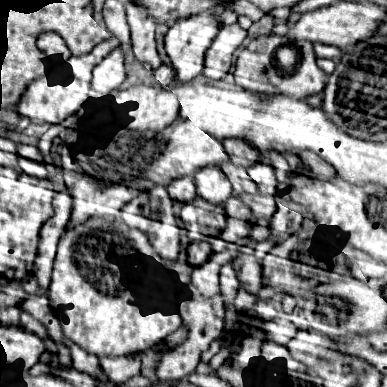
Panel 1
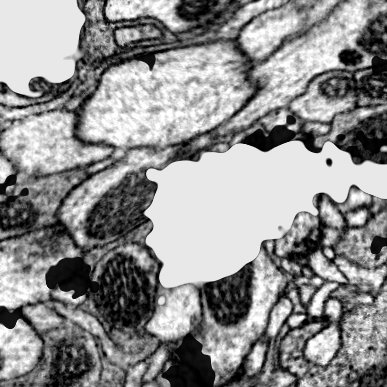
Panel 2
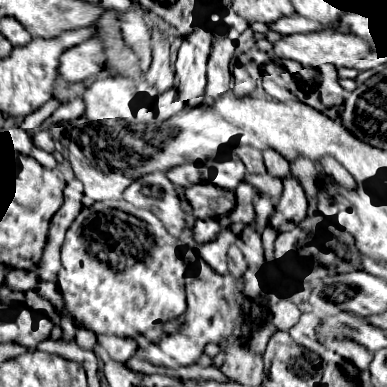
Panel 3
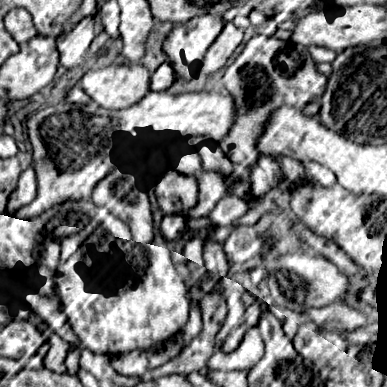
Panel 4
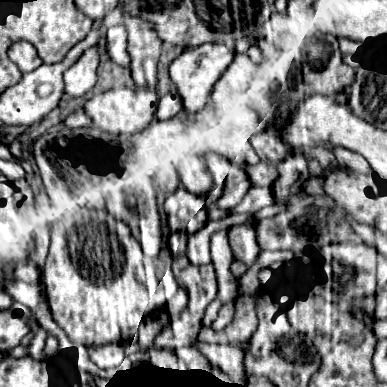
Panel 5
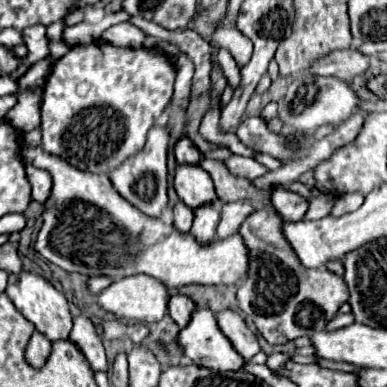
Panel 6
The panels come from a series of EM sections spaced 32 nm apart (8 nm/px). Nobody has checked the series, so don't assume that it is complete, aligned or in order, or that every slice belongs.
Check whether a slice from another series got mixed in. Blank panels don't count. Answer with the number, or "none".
2

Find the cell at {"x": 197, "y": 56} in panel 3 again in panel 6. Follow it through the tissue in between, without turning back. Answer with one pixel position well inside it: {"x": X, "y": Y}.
{"x": 200, "y": 338}

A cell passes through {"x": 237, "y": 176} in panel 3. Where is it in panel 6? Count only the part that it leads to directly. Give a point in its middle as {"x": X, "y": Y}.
{"x": 206, "y": 219}

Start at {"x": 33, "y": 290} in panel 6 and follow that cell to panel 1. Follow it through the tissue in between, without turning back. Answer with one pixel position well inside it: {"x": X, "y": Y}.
{"x": 52, "y": 98}

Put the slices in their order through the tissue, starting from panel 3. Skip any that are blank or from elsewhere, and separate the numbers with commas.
3, 1, 5, 4, 6

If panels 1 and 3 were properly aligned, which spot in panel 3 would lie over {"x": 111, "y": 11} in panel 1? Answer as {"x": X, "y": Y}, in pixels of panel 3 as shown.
{"x": 134, "y": 26}

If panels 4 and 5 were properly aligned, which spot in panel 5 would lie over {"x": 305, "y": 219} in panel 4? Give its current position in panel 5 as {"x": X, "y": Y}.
{"x": 345, "y": 206}

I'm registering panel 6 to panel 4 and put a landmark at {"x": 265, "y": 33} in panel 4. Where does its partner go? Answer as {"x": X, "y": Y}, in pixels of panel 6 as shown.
{"x": 280, "y": 343}

